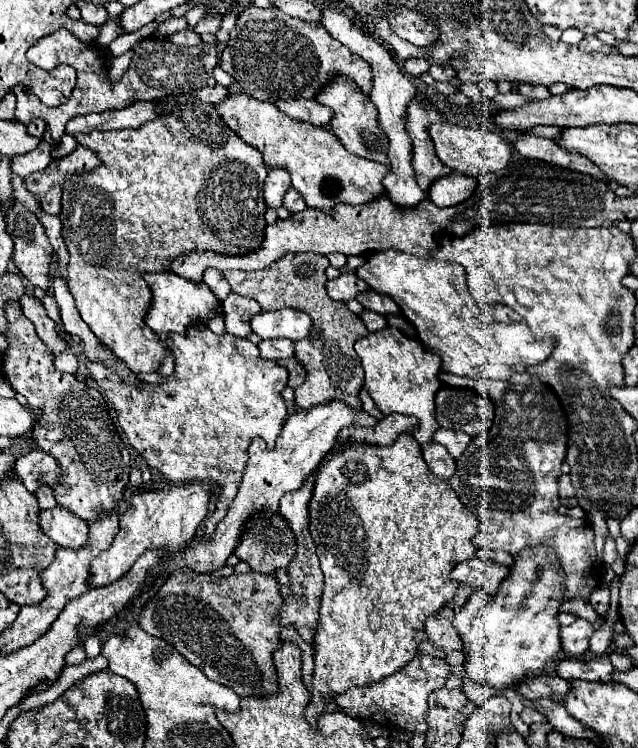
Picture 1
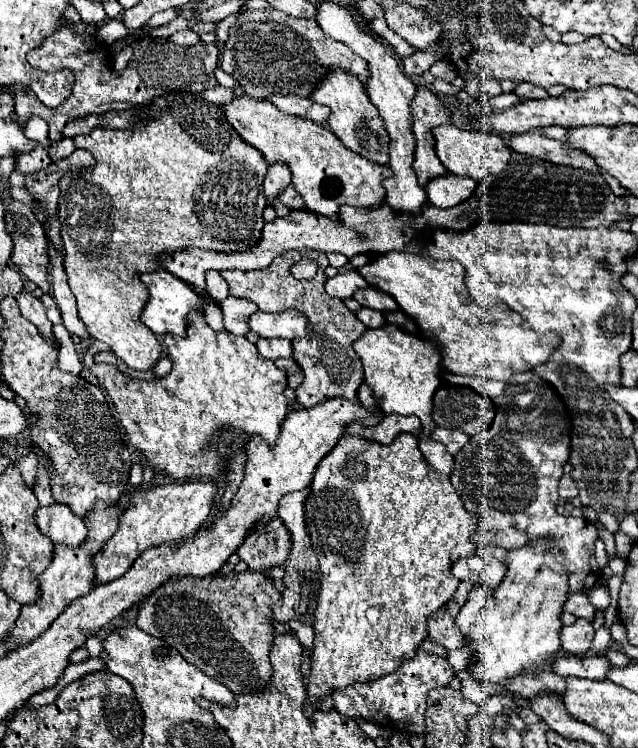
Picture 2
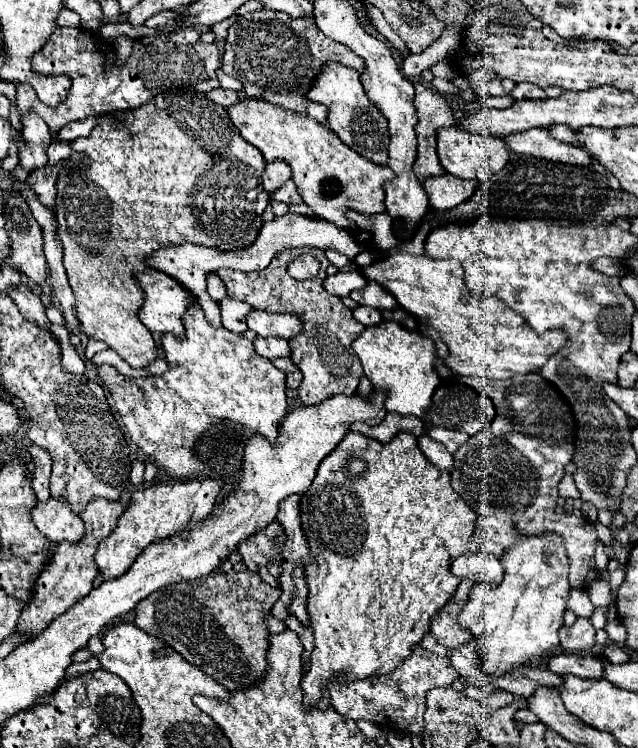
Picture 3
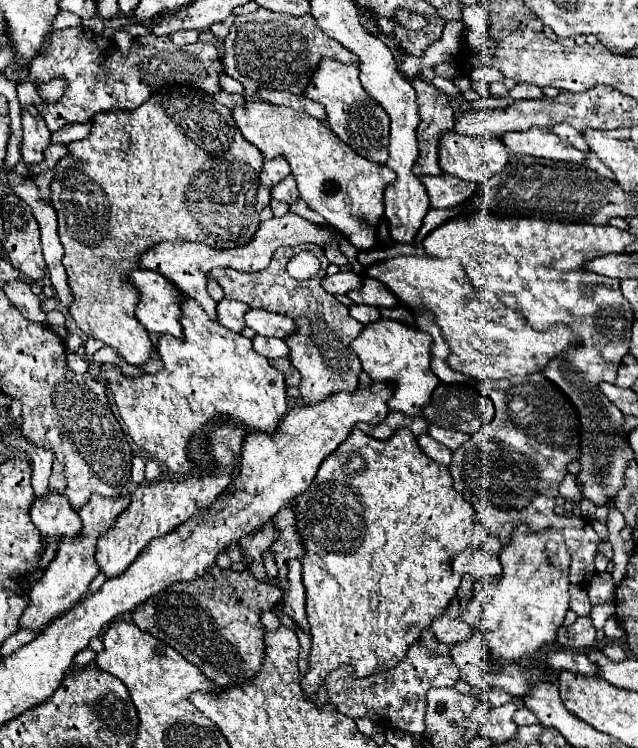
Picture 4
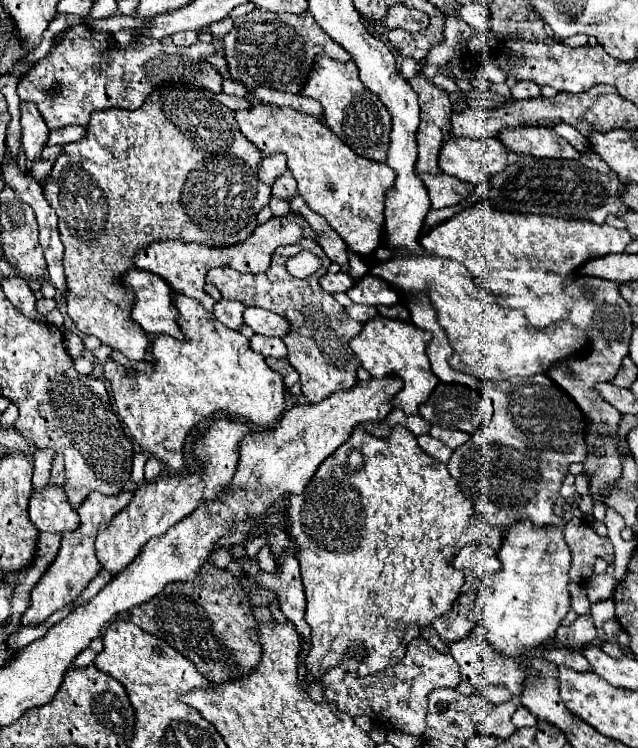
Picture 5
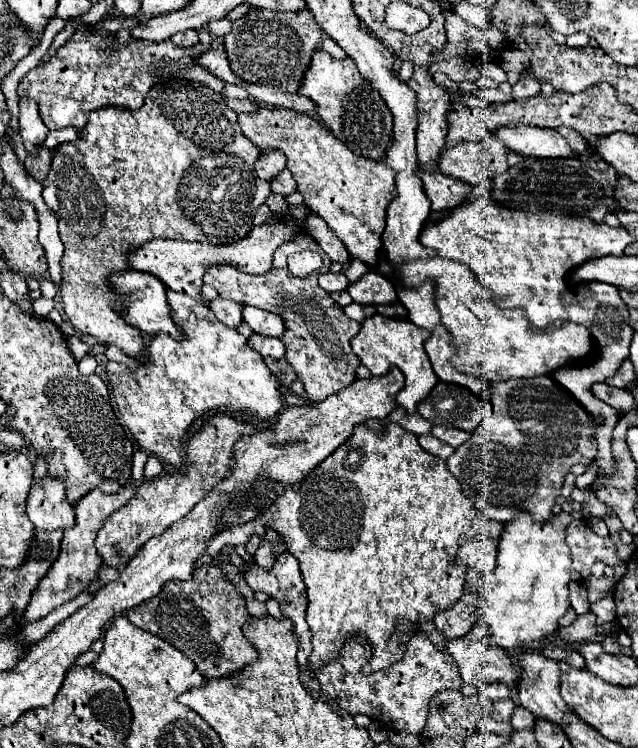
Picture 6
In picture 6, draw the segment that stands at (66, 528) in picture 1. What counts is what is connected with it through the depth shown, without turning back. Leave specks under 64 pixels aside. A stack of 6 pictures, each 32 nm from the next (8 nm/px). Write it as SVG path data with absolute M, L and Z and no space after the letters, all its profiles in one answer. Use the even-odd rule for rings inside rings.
M48 476L44 484L32 484L26 502L26 514L38 530L66 530L76 526L76 514L66 500L64 486Z

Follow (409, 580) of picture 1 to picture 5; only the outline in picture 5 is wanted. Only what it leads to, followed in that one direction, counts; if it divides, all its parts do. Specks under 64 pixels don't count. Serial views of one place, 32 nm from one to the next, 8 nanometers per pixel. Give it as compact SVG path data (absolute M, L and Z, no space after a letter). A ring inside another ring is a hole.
M356 426L352 436L332 456L328 456L328 460L324 460L324 464L320 464L320 468L316 470L316 480L312 480L312 484L308 484L308 488L302 494L288 498L286 514L290 520L288 526L292 532L292 538L298 546L296 558L300 560L302 582L306 586L306 622L312 626L312 648L306 658L306 668L308 668L306 680L304 680L306 688L314 682L320 682L320 678L328 670L332 670L334 666L344 662L344 658L348 654L352 654L354 650L356 652L362 650L358 676L368 676L372 672L384 670L386 666L398 664L406 654L406 646L416 636L420 636L422 628L430 626L436 616L442 616L444 612L448 612L448 608L452 606L452 600L456 600L456 596L460 594L460 586L464 584L464 574L458 574L452 568L452 560L464 546L478 540L480 528L484 526L480 516L474 516L476 510L472 508L472 504L458 492L456 482L452 480L448 468L444 464L440 464L438 460L432 460L426 452L422 452L422 448L416 442L416 436L412 432L408 432L408 428L404 428L404 426L392 428L388 438L372 438L372 434L368 434Z

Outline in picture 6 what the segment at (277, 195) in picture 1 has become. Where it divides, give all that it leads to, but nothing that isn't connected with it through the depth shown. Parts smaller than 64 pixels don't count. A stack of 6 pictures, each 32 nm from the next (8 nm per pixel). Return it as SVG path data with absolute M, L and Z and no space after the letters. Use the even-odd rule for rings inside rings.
M266 152L256 162L256 174L266 182L274 180L284 168L286 168L286 156L282 152Z

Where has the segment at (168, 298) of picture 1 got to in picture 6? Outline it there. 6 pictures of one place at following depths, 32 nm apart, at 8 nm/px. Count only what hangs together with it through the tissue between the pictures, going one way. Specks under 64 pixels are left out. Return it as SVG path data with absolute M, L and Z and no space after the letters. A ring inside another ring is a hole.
M126 270L122 274L116 274L112 278L112 286L114 290L120 294L120 302L114 306L116 310L124 310L122 308L122 302L126 304L126 322L140 328L144 334L148 336L154 336L158 332L164 332L168 336L172 336L175 340L182 340L182 334L176 327L176 324L172 322L172 310L170 310L170 304L168 304L168 298L166 298L166 292L168 288L164 286L164 282L160 282L160 278L156 278L154 274L148 274L148 272L138 272L138 270Z

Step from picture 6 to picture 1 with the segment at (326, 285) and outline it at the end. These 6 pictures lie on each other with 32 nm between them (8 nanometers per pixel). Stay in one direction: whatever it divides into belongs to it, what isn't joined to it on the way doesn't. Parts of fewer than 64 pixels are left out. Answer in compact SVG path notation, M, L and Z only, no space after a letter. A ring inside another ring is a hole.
M340 274L336 280L328 282L328 296L332 300L340 300L340 302L348 302L352 298L356 298L362 292L368 292L370 286L364 284L364 280L360 280L354 274Z

